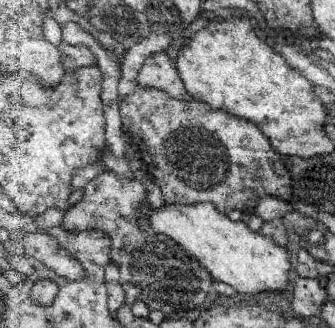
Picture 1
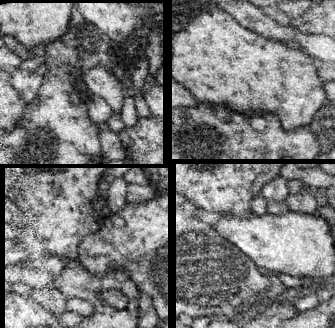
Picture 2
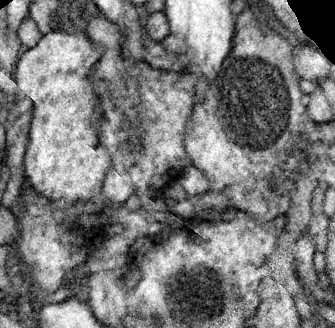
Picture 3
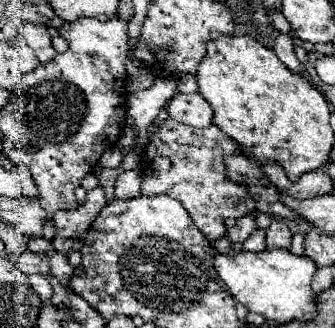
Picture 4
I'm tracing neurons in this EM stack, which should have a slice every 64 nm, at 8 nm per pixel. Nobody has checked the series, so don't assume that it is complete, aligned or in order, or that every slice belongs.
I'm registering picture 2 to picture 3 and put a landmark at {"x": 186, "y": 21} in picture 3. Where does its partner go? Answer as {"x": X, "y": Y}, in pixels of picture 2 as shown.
{"x": 297, "y": 232}

